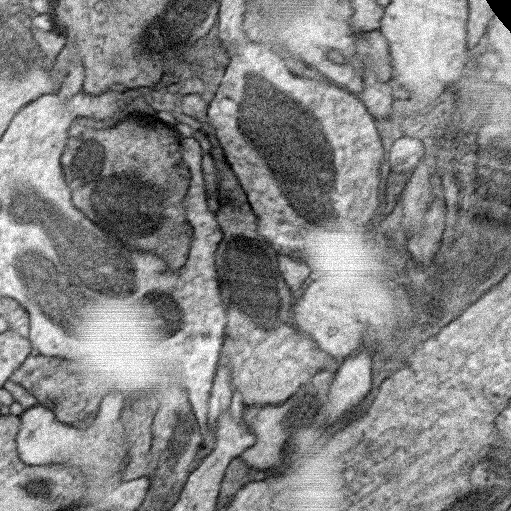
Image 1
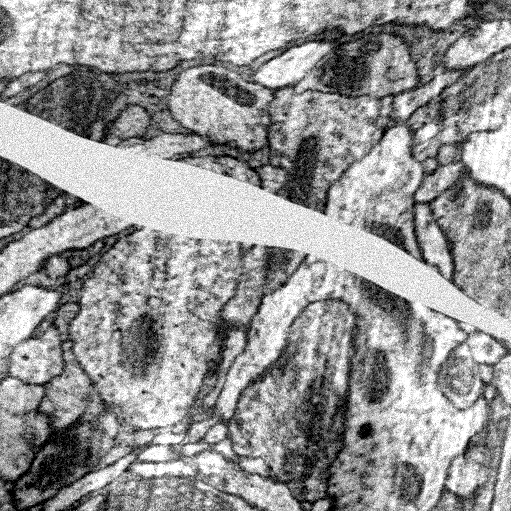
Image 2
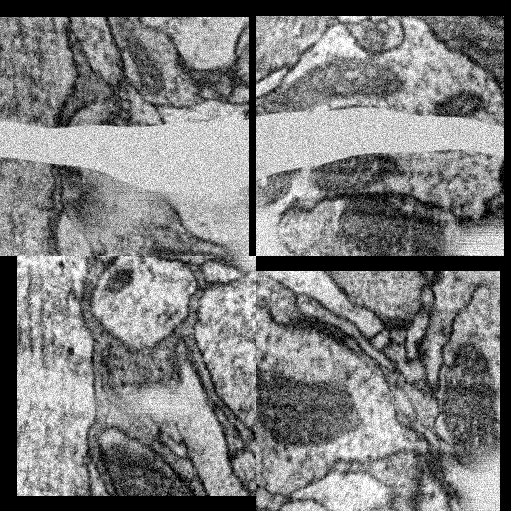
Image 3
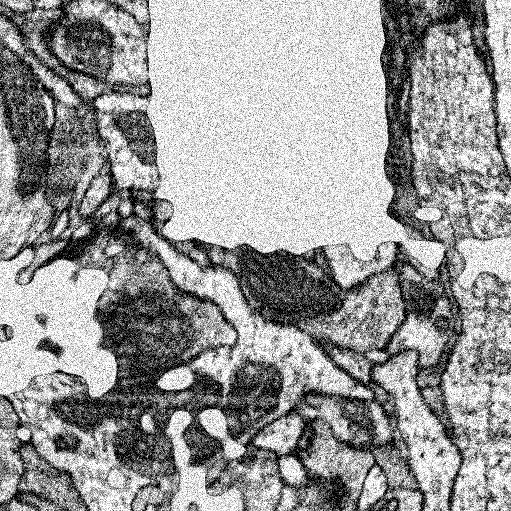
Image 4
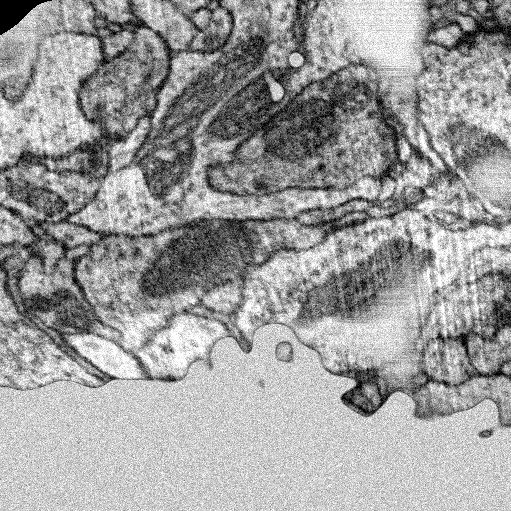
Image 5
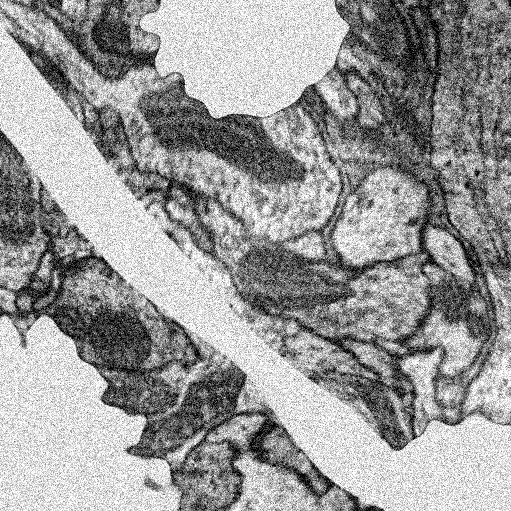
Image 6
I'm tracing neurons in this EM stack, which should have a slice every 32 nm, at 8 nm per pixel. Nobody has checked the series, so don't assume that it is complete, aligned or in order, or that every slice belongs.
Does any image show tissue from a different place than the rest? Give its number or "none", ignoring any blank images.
none

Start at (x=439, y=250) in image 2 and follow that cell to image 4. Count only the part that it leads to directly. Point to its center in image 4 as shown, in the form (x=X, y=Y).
(x=281, y=436)

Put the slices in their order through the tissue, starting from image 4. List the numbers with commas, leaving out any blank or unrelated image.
4, 1, 6, 5, 3, 2

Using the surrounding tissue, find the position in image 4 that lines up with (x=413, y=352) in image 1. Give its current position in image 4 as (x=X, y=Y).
(x=417, y=187)

